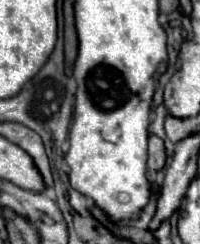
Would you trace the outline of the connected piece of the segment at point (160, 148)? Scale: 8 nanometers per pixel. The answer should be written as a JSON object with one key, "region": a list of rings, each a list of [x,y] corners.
{"region":[[[155,134],[149,136],[149,160],[147,160],[147,168],[149,170],[161,170],[165,164],[165,146],[163,140]]]}

